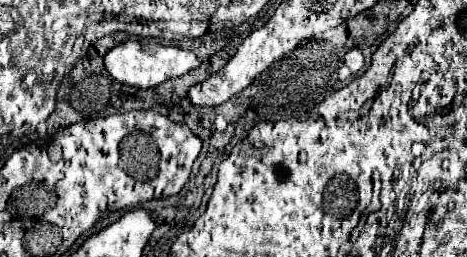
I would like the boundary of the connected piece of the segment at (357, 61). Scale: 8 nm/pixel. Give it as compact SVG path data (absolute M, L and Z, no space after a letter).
M350 49L350 51L346 53L346 57L344 57L344 63L346 63L346 67L348 67L352 73L358 73L358 71L362 69L362 65L364 65L362 51L360 51L360 49Z

